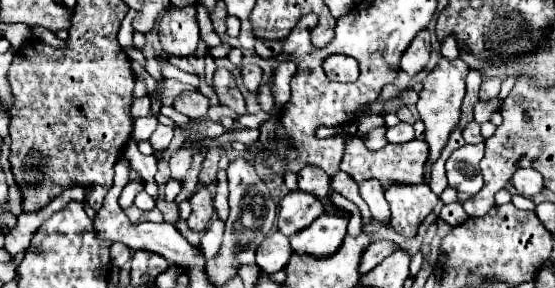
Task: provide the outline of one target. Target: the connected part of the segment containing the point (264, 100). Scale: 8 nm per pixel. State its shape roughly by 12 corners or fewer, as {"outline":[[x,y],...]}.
{"outline":[[270,82],[260,86],[258,103],[262,110],[271,113],[274,99]]}

